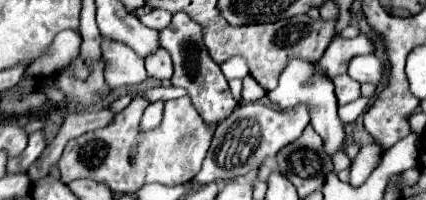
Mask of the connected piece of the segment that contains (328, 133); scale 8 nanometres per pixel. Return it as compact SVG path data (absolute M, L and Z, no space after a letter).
M291 60L279 78L279 86L273 92L269 92L269 98L279 110L289 110L297 104L309 104L311 126L323 138L323 146L325 146L327 156L333 156L335 152L343 150L345 128L337 116L337 100L335 100L335 92L333 92L333 82L325 80L323 76L317 76L315 64L303 62L303 60Z

